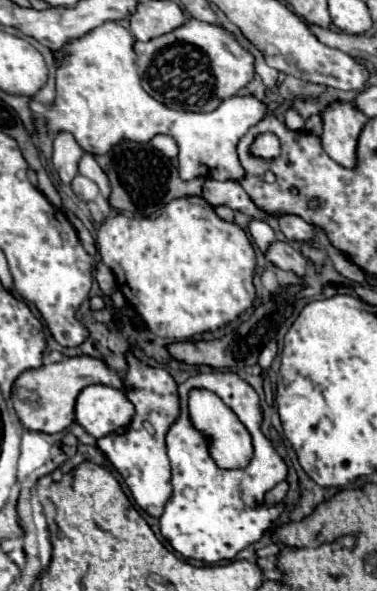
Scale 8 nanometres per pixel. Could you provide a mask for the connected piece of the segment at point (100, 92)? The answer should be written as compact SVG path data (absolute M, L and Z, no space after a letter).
M106 22L66 46L68 56L56 60L54 104L50 108L44 104L30 104L32 112L46 116L50 136L56 136L60 130L72 132L88 154L102 154L120 140L148 142L156 134L168 134L176 140L180 150L178 170L182 180L192 180L196 176L210 180L242 178L244 170L238 162L236 144L250 126L264 118L266 106L254 96L232 96L212 112L170 110L140 86L132 42L134 36L126 28L118 22Z

